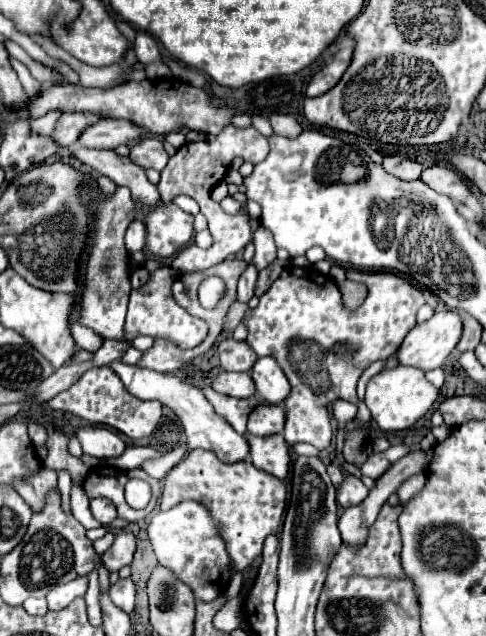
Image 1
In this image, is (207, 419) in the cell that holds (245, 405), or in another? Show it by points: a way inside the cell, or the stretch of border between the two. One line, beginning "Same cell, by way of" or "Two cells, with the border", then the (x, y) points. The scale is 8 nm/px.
Two cells, with the border (202, 389), (205, 398), (213, 405), (215, 412), (221, 418), (224, 418), (237, 434), (245, 435)

